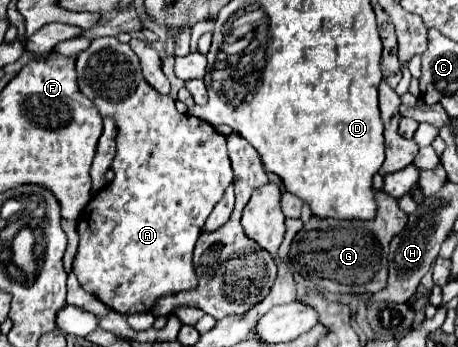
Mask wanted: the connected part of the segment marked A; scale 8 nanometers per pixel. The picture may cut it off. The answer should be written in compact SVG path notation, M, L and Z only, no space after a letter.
M99 37L93 39L91 45L79 53L77 57L77 75L79 75L79 87L81 91L99 107L103 117L113 117L117 121L119 127L119 135L117 135L117 155L115 161L111 165L111 169L115 171L115 179L101 189L85 207L85 211L79 217L79 251L75 255L73 261L73 273L77 275L77 281L81 283L81 287L89 293L93 293L101 303L105 303L107 307L111 307L117 313L123 315L131 315L131 313L147 313L151 311L151 307L155 305L155 301L161 295L167 293L177 293L177 291L187 291L187 289L195 289L197 287L197 275L193 269L193 249L197 243L197 237L201 235L201 227L205 225L207 217L211 215L213 207L219 203L219 199L223 197L225 189L233 183L233 169L231 169L231 161L227 155L227 139L225 135L217 133L209 123L191 117L191 115L183 115L175 109L175 103L169 95L159 95L141 75L141 67L139 67L139 59L133 53L133 49L129 45L119 43L115 37Z

